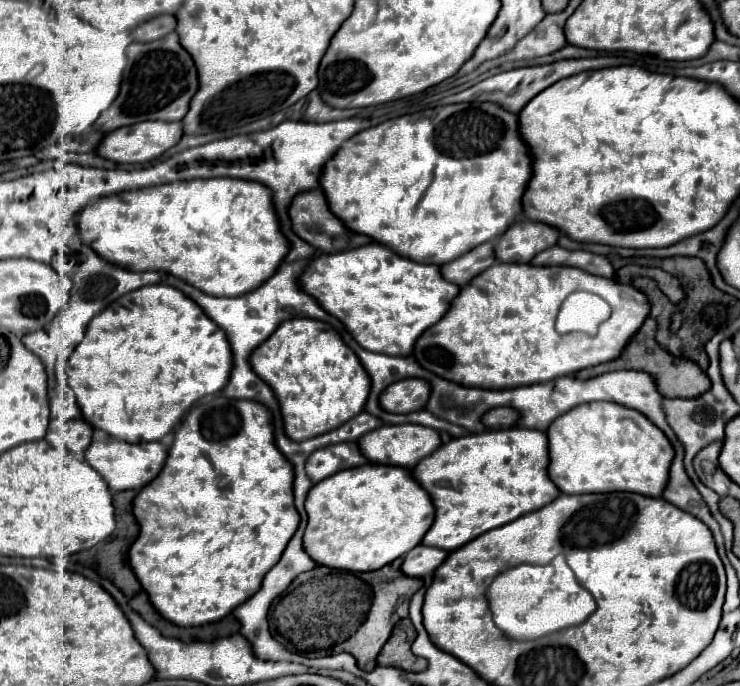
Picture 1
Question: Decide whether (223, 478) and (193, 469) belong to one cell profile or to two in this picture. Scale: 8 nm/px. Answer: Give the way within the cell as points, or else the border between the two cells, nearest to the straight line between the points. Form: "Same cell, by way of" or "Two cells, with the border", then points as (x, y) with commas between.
Same cell, by way of (210, 475)

